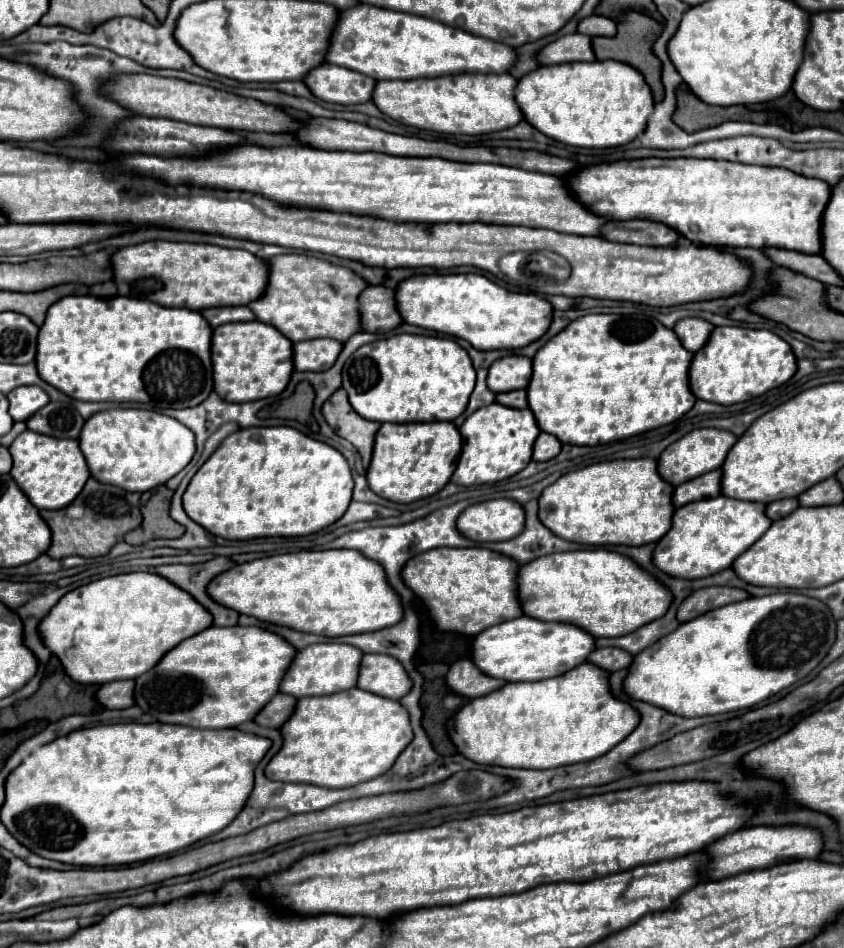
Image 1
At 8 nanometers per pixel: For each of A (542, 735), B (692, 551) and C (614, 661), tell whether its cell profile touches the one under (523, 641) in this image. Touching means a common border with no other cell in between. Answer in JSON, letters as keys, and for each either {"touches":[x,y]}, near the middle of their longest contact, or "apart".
{"A":{"touches":[548,678]},"B":"apart","C":{"touches":[588,654]}}

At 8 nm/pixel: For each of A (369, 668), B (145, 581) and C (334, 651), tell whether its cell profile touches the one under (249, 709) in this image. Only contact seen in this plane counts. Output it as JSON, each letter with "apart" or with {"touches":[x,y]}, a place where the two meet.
{"A":"apart","B":{"touches":[171,649]},"C":{"touches":[285,671]}}

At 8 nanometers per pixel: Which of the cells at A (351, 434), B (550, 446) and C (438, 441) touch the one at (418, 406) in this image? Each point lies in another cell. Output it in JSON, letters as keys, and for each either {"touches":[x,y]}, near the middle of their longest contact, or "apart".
{"A":{"touches":[356,410]},"B":"apart","C":{"touches":[418,422]}}

